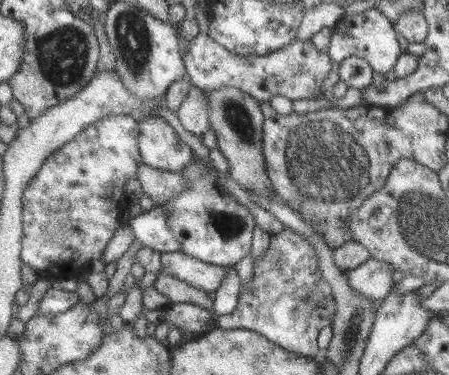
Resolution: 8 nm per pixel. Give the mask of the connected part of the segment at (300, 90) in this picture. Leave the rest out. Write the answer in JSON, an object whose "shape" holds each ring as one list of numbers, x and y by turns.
{"shape":[[200,30,200,34,188,43,182,60,191,84,203,91,233,86,257,100,259,104,276,95,285,96,291,101,306,100,313,98,313,92,321,88,323,80,331,71,331,60,327,51,318,50,310,41,293,39,270,54,236,56]]}

